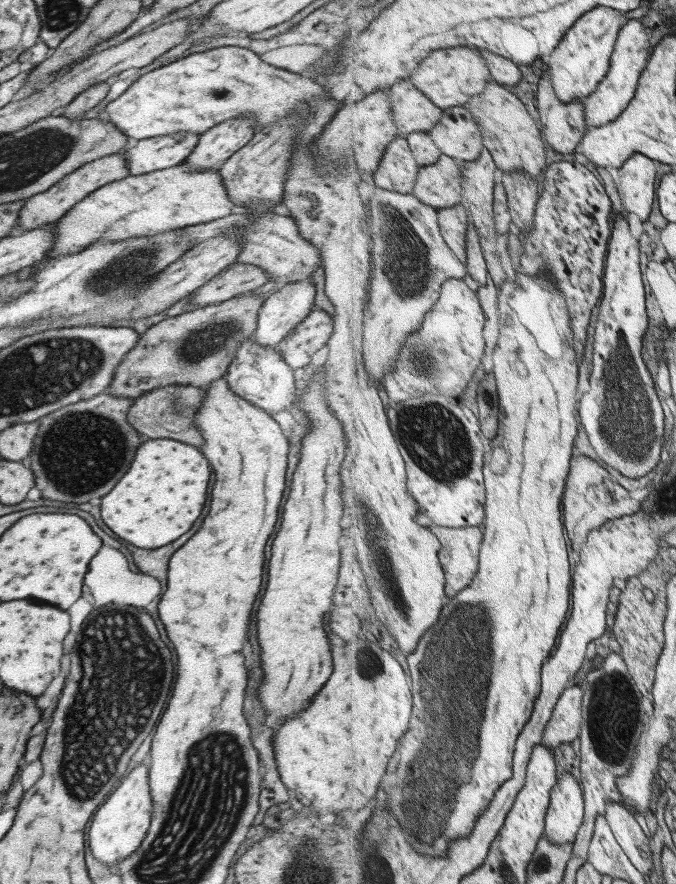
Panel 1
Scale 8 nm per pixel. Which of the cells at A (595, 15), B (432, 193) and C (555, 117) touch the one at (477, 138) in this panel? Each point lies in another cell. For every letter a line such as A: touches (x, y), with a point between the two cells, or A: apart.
A: apart
B: touches (452, 157)
C: apart

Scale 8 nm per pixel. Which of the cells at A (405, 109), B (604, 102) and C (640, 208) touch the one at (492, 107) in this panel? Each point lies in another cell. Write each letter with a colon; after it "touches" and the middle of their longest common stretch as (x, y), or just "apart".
A: apart
B: apart
C: apart

